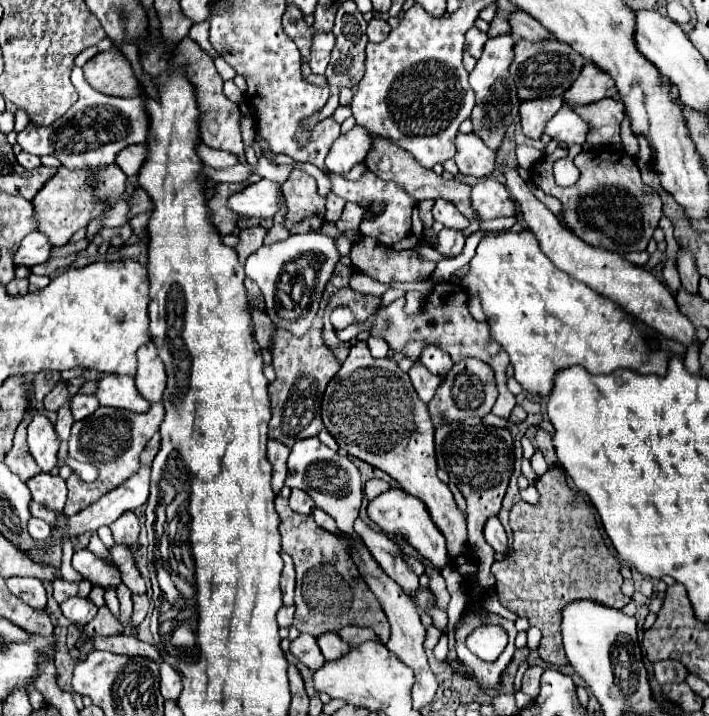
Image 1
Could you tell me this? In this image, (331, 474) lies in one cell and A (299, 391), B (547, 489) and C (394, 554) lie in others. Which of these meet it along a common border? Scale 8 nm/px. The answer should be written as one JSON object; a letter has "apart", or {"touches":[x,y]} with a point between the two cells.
{"A":{"touches":[301,439]},"B":"apart","C":{"touches":[355,531]}}

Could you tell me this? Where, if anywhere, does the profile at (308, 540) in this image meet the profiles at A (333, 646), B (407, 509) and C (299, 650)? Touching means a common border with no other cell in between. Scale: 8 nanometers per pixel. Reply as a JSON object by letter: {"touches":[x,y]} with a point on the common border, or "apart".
{"A":{"touches":[326,631]},"B":"apart","C":{"touches":[309,633]}}

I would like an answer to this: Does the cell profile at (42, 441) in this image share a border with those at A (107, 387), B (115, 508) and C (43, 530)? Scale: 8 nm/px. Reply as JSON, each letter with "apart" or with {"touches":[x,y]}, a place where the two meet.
{"A":"apart","B":"apart","C":"apart"}

